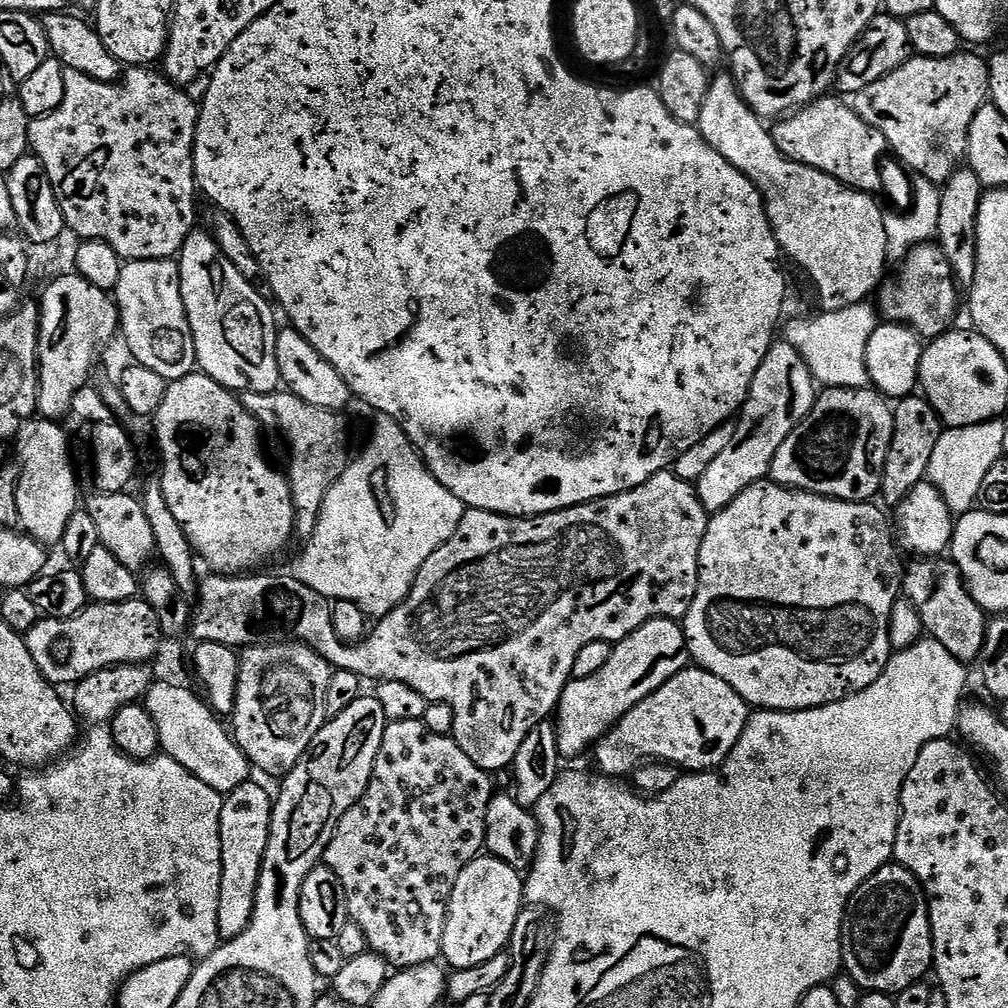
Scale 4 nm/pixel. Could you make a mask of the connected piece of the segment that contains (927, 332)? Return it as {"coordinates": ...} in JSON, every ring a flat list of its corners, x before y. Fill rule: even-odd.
{"coordinates":[[929,242,911,248,903,257,900,268,900,281,897,284,881,283,878,288,880,304,878,312,885,321,893,324,906,324,922,338,935,338,949,331,956,320,956,307,961,307,956,277,939,243]]}

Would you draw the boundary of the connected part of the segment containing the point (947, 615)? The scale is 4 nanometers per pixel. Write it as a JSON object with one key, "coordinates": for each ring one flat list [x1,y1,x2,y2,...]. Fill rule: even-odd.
{"coordinates":[[916,558,902,576,902,596,918,614,920,627,931,639,942,642,954,658,979,661,989,617,964,587,960,571,948,558]]}

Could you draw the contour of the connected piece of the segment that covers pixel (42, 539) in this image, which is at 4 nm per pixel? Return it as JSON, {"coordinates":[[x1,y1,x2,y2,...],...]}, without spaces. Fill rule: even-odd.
{"coordinates":[[33,418,21,426,14,437,18,463,19,527,45,546,59,545,66,534,66,522,78,510,76,504,76,468,72,465,72,448,68,436,50,418]]}

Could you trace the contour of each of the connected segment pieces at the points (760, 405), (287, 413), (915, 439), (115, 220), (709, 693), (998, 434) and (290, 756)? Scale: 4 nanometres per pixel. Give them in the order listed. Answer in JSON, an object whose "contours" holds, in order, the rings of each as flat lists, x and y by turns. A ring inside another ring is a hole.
{"contours":[[[777,339,770,346,766,358,762,358,762,366,758,370,758,374,754,374,754,382,748,391,748,401,738,413,730,442,722,449,722,454,718,454,718,458,714,458,714,462,710,462,706,474,702,474,702,478,695,481,694,487,698,498,709,514,721,512,723,508,730,506,730,502,734,502,734,498,738,498,738,494,742,494,742,490,746,490,751,484,760,483,771,473,774,454,778,454,778,446,782,446,782,442,786,442,790,430,794,430,794,426,798,426,798,422,802,422,802,418,806,418,806,414,810,414,810,410,816,404,817,395,816,379,812,377,812,372,806,366,800,352,794,350,794,346,790,346,787,340]],[[287,390,275,392,243,393,244,408,255,416,261,429,277,436,288,451,286,475,292,487,292,497,296,507,296,532,301,537,311,536,322,502,330,486,338,479,350,462,348,456,348,424,341,413,322,410,322,406,310,406]],[[913,394,895,401,890,450,886,454,886,466,879,490,879,495,884,496,885,505,901,504,916,486,926,480,929,475,928,467,932,464,932,455,936,452,936,443,940,440,940,428,942,429,942,421,939,414,932,409,932,403,924,399,923,395]],[[132,66,115,82,95,80,73,68,65,68,66,94,62,98,62,106,45,116,37,116,29,123,28,142,31,151,46,166,46,174,50,174,50,182,54,186,54,194,58,194,58,202,62,206,64,222,69,233,80,236,81,241,101,240,119,254,120,259,130,260,170,260,179,257,182,246,188,235,197,227,196,224,196,171,194,170,194,146,196,145,196,127,200,110,197,101,187,96,185,89,173,84,167,76,148,66]],[[689,666,683,668,670,682,666,682,654,694,642,698,630,714,626,714,594,746,596,764,608,778,624,778,641,762,671,764,689,772,706,772,720,767,722,761,734,750,738,738,748,725,750,706,722,678,710,674,705,668]],[[999,419,988,420,985,424,975,424,965,428,951,429,952,445,948,448,948,469,944,476,933,475,931,483,941,492,946,506,953,514,973,511,978,490,982,490,982,478,986,478,986,470,994,466,1005,455,1004,428]],[[261,642,243,649,236,691,236,711,230,717,234,739,248,758,253,769,261,768,272,776,288,775,310,746,314,734,324,725,326,690,330,686,333,667,327,664,313,648,299,642]]]}

